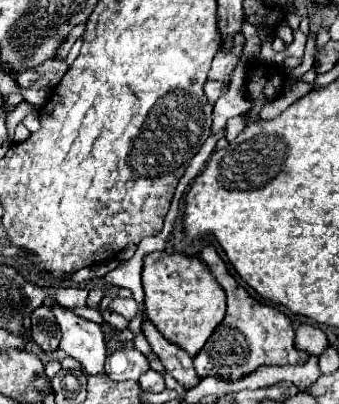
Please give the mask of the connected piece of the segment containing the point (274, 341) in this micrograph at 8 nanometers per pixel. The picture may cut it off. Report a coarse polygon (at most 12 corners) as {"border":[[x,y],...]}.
{"border":[[212,243],[200,259],[228,299],[194,357],[200,377],[234,381],[300,365],[290,317],[240,287]]}

